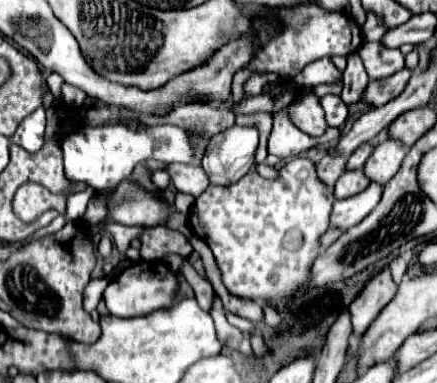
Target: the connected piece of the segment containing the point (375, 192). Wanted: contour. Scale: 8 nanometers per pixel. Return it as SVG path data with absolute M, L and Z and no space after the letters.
M371 183L363 193L349 197L349 199L335 201L333 211L331 211L331 219L329 219L331 225L341 231L347 231L353 225L361 223L361 219L375 209L375 205L381 199L381 193L383 193L383 187L377 183Z

